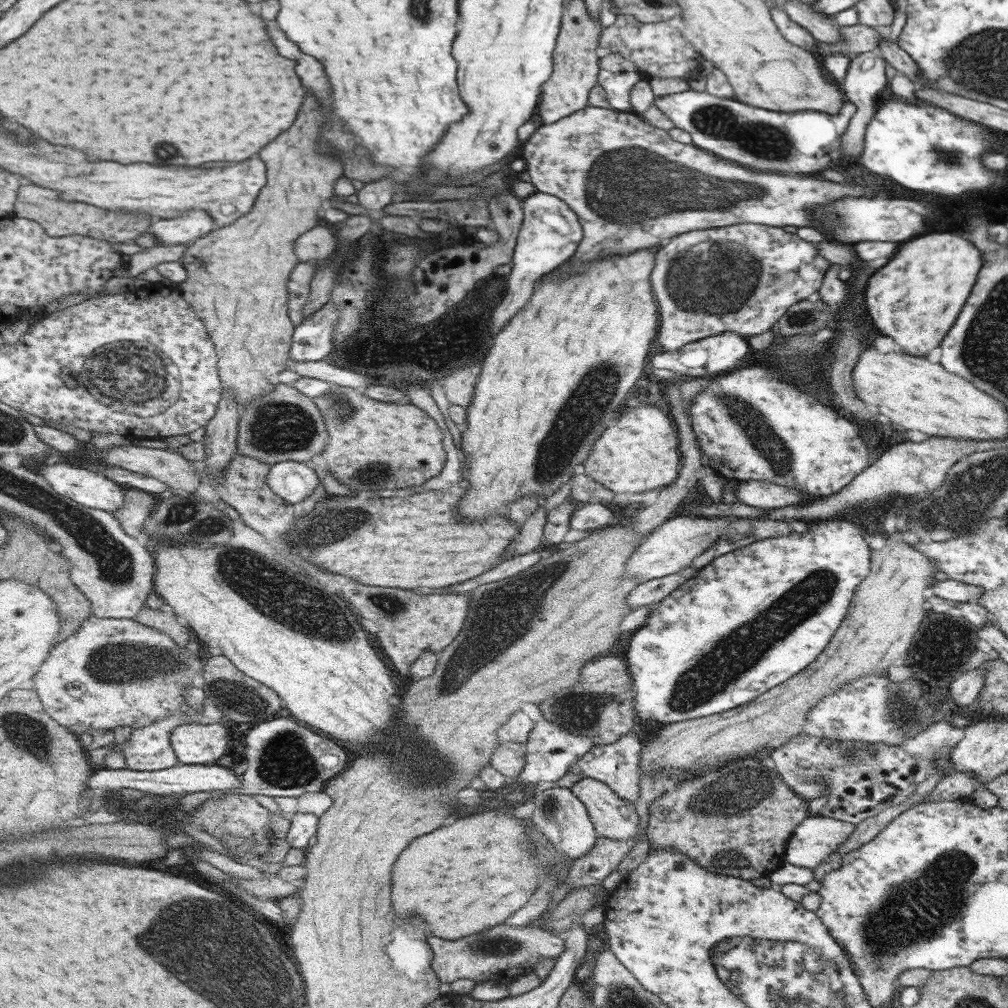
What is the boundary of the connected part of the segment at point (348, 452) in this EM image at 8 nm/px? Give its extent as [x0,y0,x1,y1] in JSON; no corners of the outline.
[315,387,446,492]

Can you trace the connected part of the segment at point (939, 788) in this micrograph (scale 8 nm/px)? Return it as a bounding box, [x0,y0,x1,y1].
[924,772,983,800]

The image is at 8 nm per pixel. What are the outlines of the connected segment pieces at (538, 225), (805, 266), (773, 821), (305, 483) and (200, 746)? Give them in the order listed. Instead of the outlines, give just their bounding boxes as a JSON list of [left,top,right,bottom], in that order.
[[489,191,583,337],[652,224,829,351],[646,756,814,881],[267,460,320,505],[171,721,231,765]]

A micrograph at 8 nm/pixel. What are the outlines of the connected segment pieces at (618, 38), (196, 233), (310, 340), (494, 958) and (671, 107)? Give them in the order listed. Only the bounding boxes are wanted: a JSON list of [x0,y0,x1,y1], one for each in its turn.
[[599,11,701,81],[151,210,216,244],[292,306,339,361],[432,924,564,982],[652,88,856,176]]

